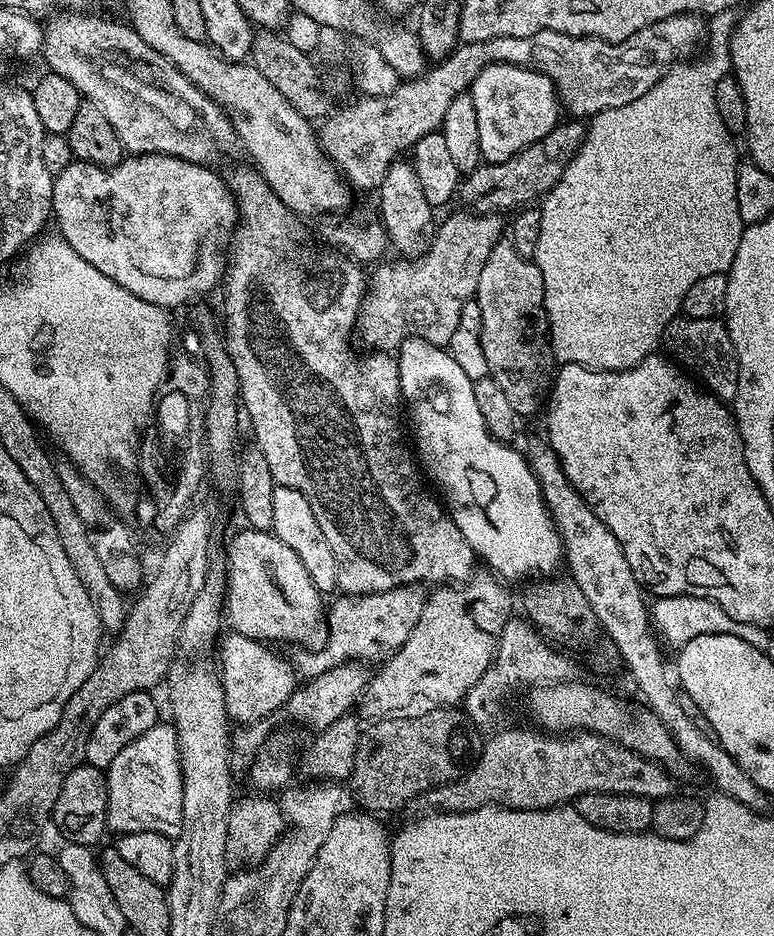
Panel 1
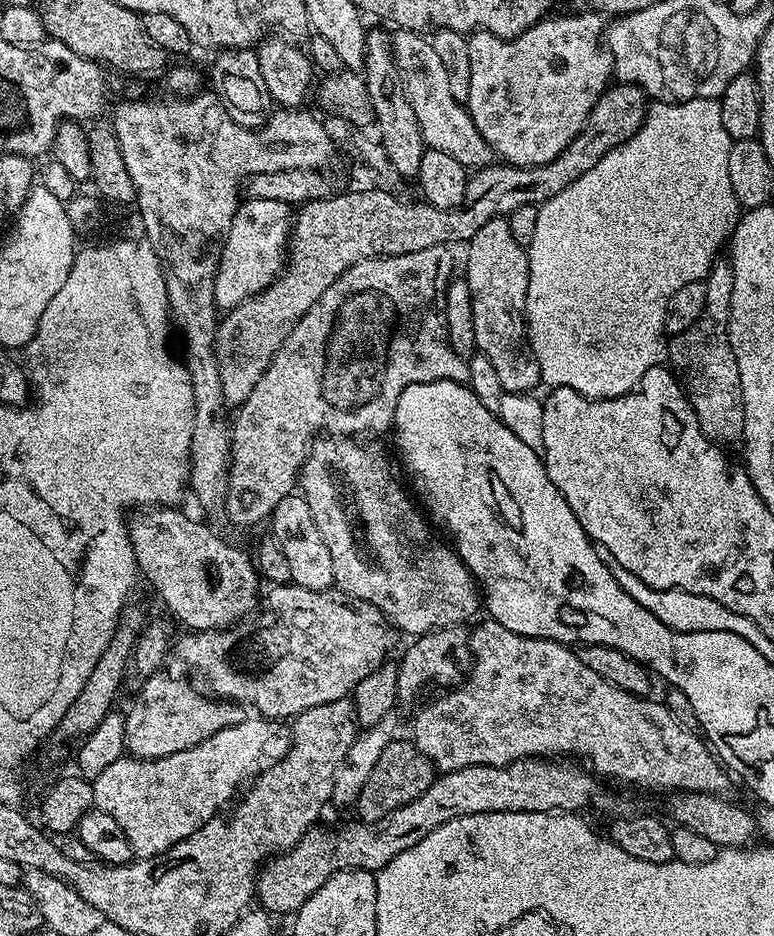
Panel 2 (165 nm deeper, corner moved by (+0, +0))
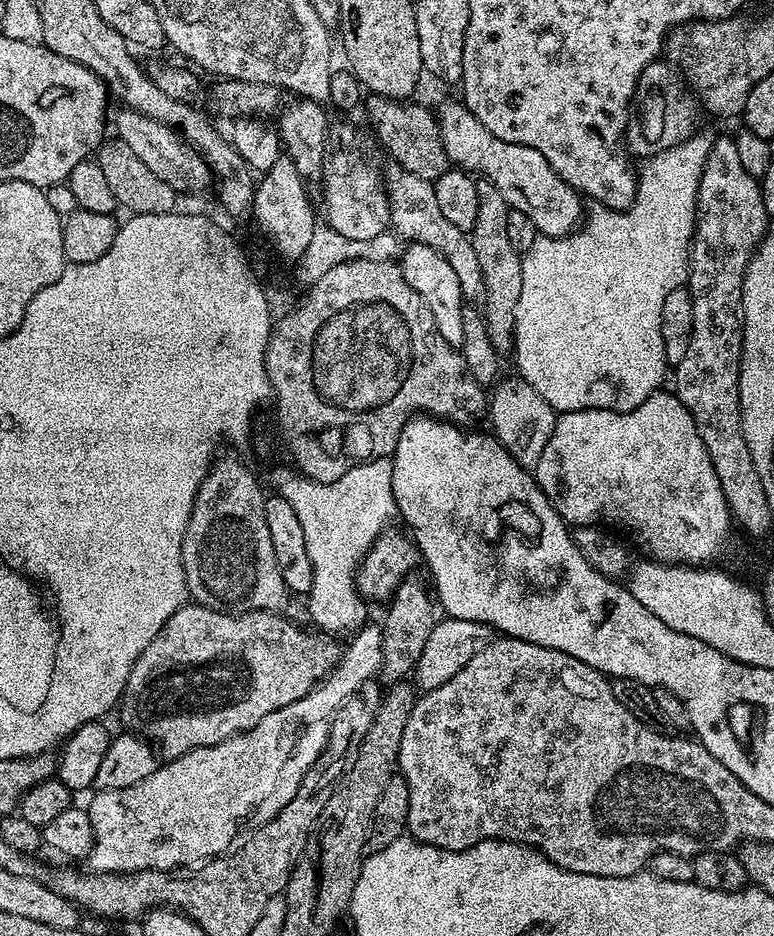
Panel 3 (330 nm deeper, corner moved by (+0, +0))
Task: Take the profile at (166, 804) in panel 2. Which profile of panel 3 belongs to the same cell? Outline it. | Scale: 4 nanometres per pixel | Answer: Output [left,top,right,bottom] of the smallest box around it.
[86,623,384,873]

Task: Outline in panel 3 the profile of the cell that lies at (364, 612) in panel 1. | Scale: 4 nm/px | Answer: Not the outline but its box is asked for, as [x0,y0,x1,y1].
[118,602,342,761]

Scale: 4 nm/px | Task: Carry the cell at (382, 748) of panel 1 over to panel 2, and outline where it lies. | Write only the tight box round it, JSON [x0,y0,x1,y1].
[354,738,438,822]

